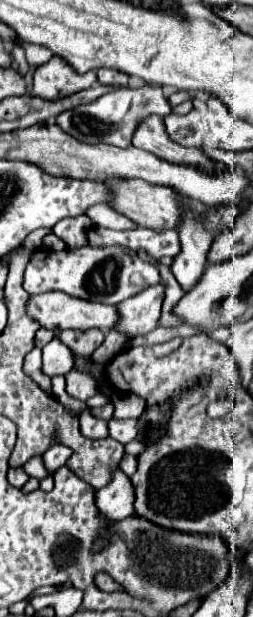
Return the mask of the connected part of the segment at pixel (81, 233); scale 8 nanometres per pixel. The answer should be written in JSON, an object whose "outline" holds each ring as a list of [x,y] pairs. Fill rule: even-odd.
{"outline":[[[86,215],[80,217],[67,217],[61,219],[54,225],[54,233],[64,239],[66,249],[70,247],[84,247],[86,245],[86,231],[92,227]]]}

